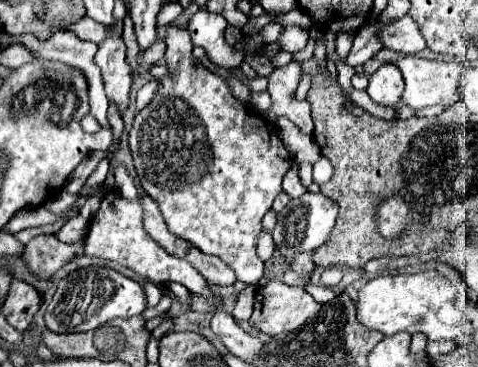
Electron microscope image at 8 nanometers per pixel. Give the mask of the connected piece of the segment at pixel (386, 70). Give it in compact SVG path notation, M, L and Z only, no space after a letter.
M385 63L370 76L367 93L375 103L393 107L403 93L403 75L399 75L399 69L395 65Z

